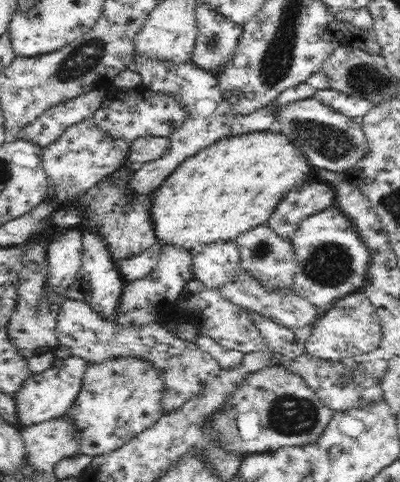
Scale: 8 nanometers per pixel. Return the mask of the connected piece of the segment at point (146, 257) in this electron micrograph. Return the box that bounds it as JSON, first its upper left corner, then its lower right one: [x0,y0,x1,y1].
[115,244,159,281]

